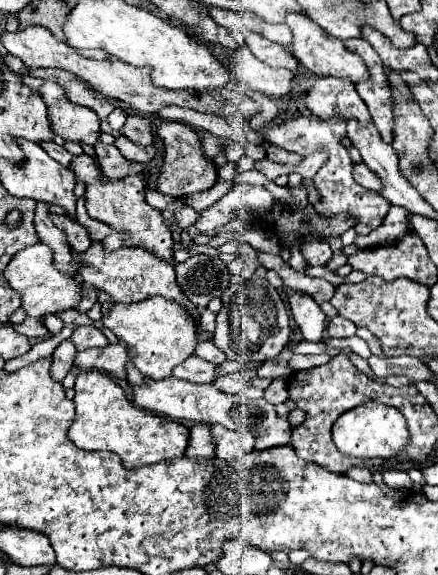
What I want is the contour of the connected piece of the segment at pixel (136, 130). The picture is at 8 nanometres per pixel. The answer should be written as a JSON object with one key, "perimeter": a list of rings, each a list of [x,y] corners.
{"perimeter":[[[128,115],[124,127],[120,129],[120,133],[130,139],[132,143],[140,145],[140,147],[148,147],[152,145],[152,133],[150,133],[152,121],[148,117],[140,117],[140,115]]]}

